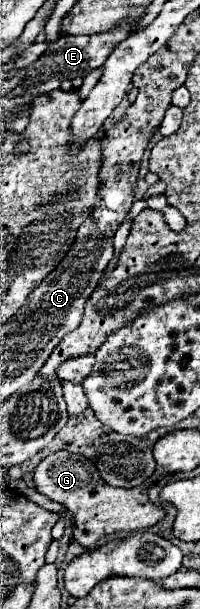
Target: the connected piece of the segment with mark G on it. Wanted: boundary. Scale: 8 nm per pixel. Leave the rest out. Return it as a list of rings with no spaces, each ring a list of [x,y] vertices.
[[[54,452],[34,468],[32,476],[34,476],[34,486],[42,496],[66,506],[66,510],[72,516],[74,540],[86,548],[98,542],[102,536],[114,532],[134,532],[134,530],[150,528],[164,518],[164,510],[148,502],[146,486],[138,486],[130,490],[108,486],[100,478],[96,466],[82,454]]]

